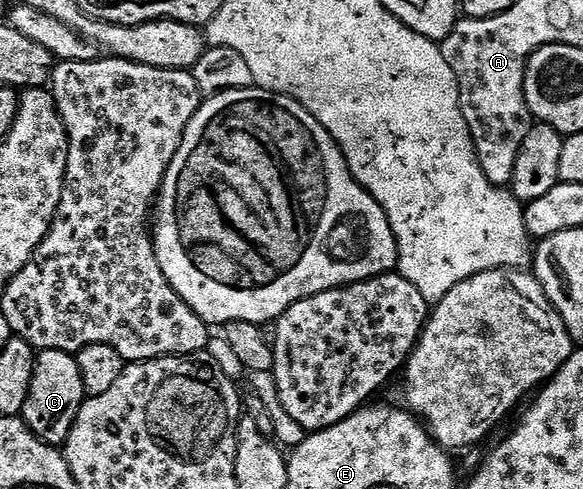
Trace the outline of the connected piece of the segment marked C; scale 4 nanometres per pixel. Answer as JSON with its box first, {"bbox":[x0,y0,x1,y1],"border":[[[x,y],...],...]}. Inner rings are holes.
{"bbox":[21,350,88,446],"border":[[[42,350],[35,358],[30,396],[25,402],[21,416],[40,440],[46,444],[63,446],[66,445],[67,436],[73,430],[86,399],[88,395],[78,359],[70,352]]]}

